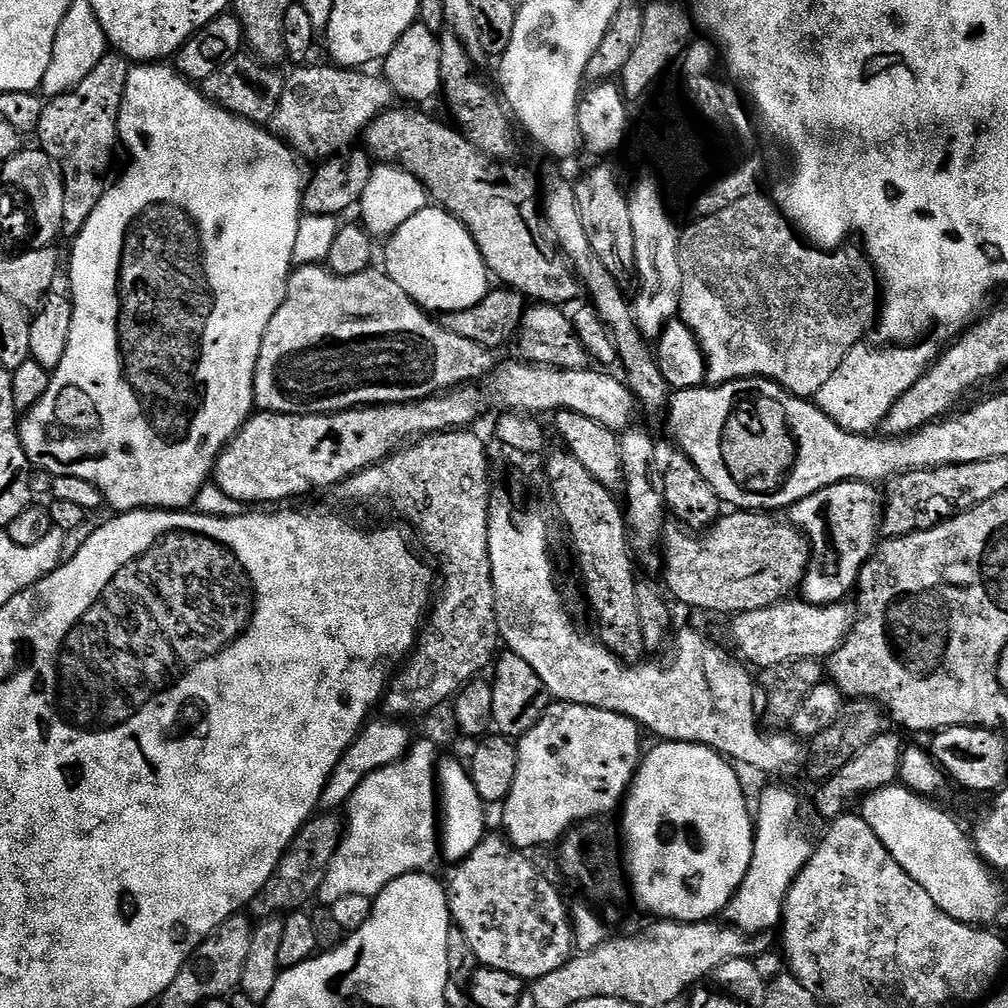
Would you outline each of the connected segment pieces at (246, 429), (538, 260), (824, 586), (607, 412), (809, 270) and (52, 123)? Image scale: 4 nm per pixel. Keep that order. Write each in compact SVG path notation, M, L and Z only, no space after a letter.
M461 386L454 388L450 392L442 392L439 396L428 396L424 400L415 400L409 404L374 404L362 408L347 408L344 412L323 412L322 414L282 414L281 412L257 411L249 416L248 421L241 426L240 433L224 447L224 452L216 460L216 470L214 473L214 484L220 487L220 492L224 496L229 496L232 500L244 504L240 506L276 506L279 500L292 500L295 496L304 496L311 488L332 488L343 485L349 476L355 472L366 470L370 466L380 464L387 456L391 456L398 448L403 448L405 444L422 436L433 436L435 432L446 432L449 430L464 430L476 420L476 415L480 412L480 407L484 404L484 396L476 386Z
M393 106L380 116L375 116L362 133L362 144L373 161L394 164L409 172L428 189L429 197L439 207L452 213L468 228L477 243L481 257L493 277L501 285L519 292L521 296L538 304L557 306L575 305L582 296L580 277L572 271L572 265L562 255L543 215L542 184L528 168L515 168L505 162L487 156L464 137L451 123L443 124L424 112L415 112L412 106Z
M844 480L841 484L826 486L810 494L810 498L802 498L802 502L787 509L787 519L807 536L808 547L812 549L812 557L808 560L808 569L802 585L802 596L808 603L839 604L848 591L849 595L857 587L861 570L876 550L882 519L882 496L872 488L875 487L863 480Z
M516 360L509 364L497 363L487 377L488 400L494 407L508 407L504 409L516 414L573 412L582 414L585 418L594 418L594 422L617 434L623 433L633 423L632 411L637 411L638 404L627 383L619 375L611 376L608 373L611 371L597 370L592 366L566 370Z
M759 191L752 192L749 196L738 198L732 206L726 206L726 210L719 211L713 216L697 219L697 224L690 228L684 228L680 241L680 265L682 266L682 290L680 291L679 319L696 336L700 348L704 351L704 366L706 380L709 385L729 384L731 380L749 380L760 376L763 380L772 380L791 392L793 396L815 398L818 390L826 386L826 381L842 366L842 358L850 354L855 344L865 339L864 331L873 327L878 316L878 277L872 261L868 259L863 247L848 248L841 246L835 251L817 248L805 242L798 235L795 227L786 219L784 213L776 207L771 199L760 196Z
M115 50L109 51L72 92L51 97L42 110L38 144L52 159L64 180L65 220L62 232L65 237L80 235L90 214L94 214L98 202L102 202L110 187L108 175L112 172L116 148L118 152L120 111L129 71L129 60Z

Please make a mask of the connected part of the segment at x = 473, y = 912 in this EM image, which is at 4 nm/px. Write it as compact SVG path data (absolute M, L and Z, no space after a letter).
M492 834L485 835L482 842L478 842L478 846L474 851L466 857L466 859L459 861L455 865L456 868L452 872L452 881L447 881L446 887L448 890L448 909L452 912L452 923L455 927L462 930L462 934L466 934L466 942L470 942L470 950L474 950L477 961L485 968L493 968L494 970L502 970L506 974L514 974L519 980L531 982L542 978L546 974L558 970L558 966L562 966L567 960L571 960L574 955L574 924L570 919L570 908L564 905L564 900L560 897L560 892L527 860L523 851L513 848L512 843L509 842L503 835Z

